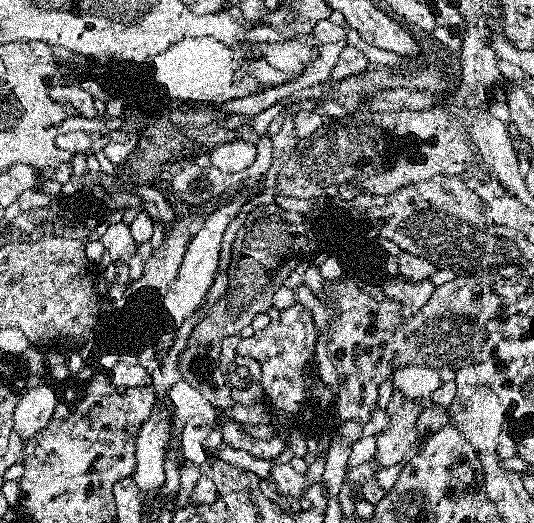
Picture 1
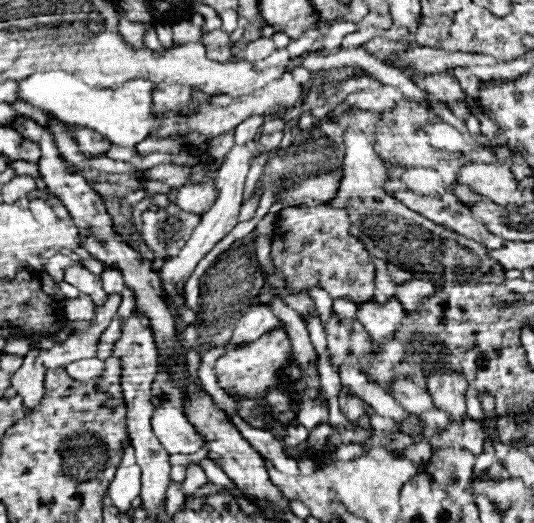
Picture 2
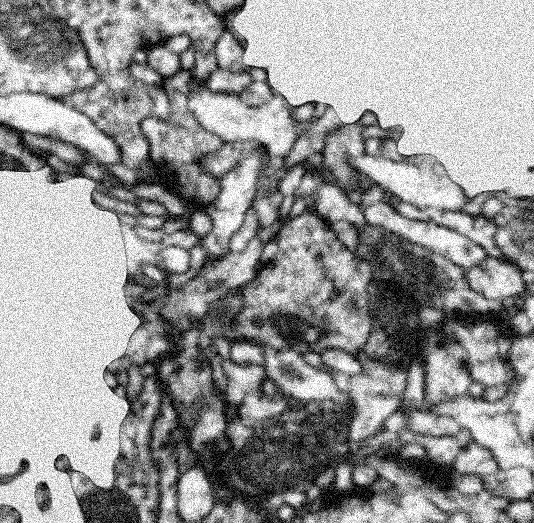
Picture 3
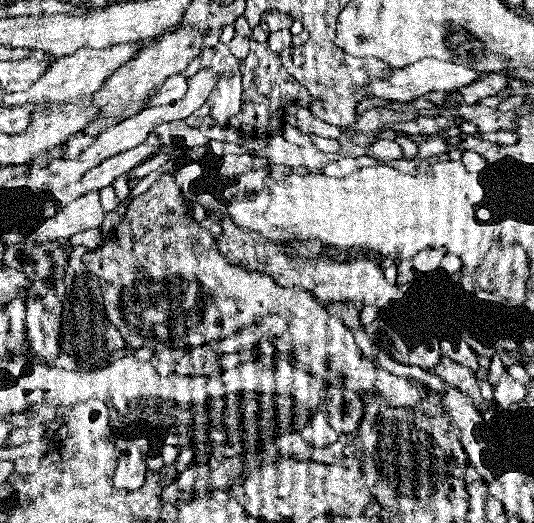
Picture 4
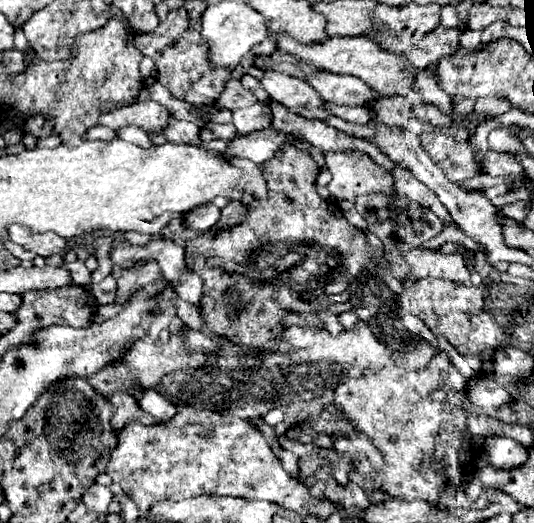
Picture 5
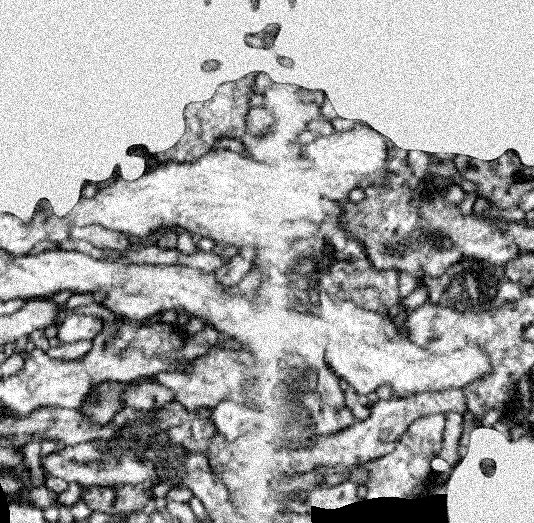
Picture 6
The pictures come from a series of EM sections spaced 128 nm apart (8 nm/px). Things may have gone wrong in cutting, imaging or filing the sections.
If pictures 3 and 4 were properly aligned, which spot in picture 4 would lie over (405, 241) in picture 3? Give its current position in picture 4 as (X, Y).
(60, 231)

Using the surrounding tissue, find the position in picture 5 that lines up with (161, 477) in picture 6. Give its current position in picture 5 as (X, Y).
(87, 471)

